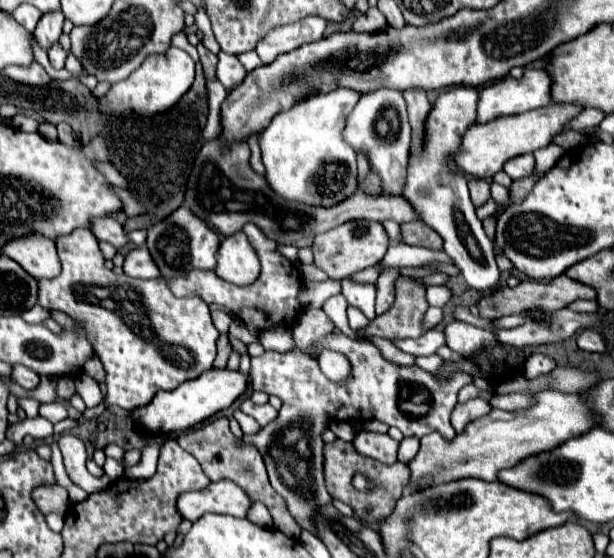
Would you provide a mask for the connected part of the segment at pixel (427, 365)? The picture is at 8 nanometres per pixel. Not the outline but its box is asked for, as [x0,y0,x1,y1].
[415,354,443,372]

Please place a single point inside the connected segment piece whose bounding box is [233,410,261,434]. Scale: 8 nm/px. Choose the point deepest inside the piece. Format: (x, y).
(247, 425)

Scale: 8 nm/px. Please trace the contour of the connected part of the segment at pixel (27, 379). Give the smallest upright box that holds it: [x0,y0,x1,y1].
[11,364,39,390]

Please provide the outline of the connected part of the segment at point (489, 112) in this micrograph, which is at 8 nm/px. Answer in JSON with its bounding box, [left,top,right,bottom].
[477,68,551,124]

